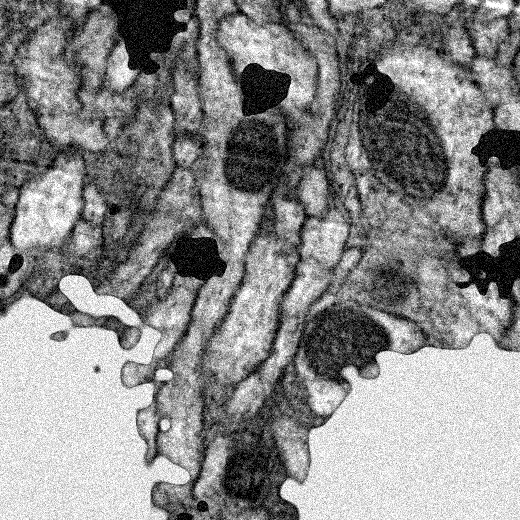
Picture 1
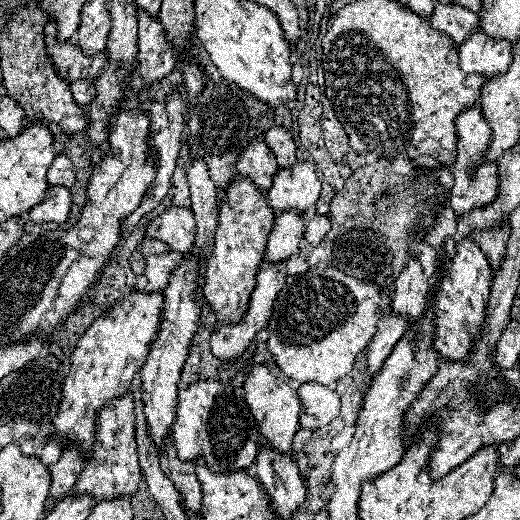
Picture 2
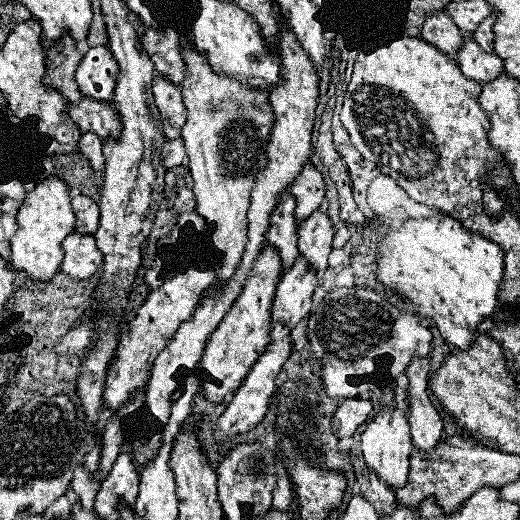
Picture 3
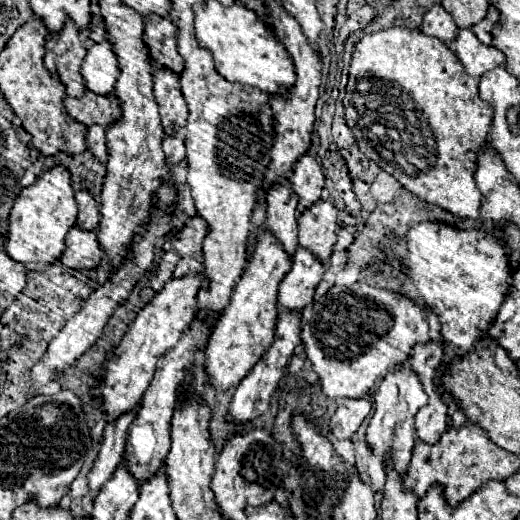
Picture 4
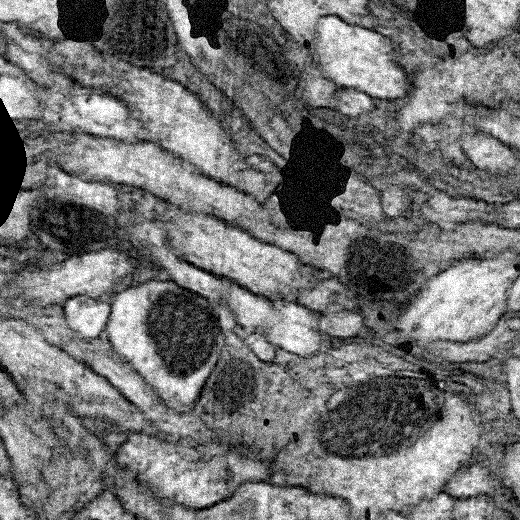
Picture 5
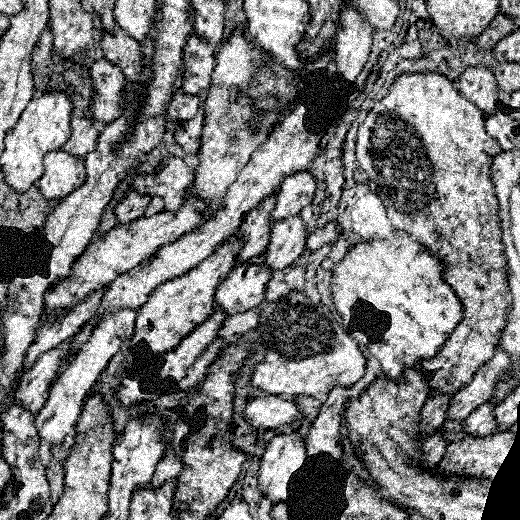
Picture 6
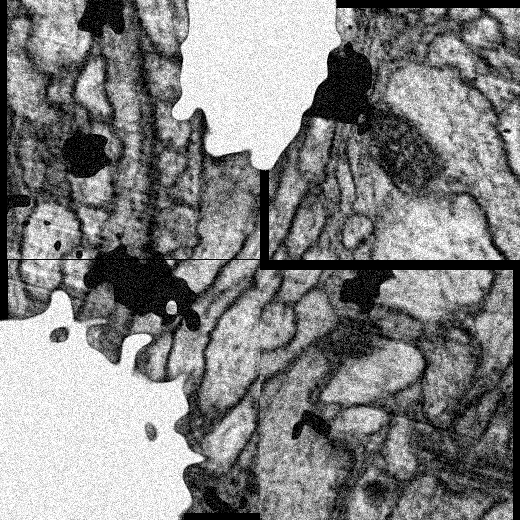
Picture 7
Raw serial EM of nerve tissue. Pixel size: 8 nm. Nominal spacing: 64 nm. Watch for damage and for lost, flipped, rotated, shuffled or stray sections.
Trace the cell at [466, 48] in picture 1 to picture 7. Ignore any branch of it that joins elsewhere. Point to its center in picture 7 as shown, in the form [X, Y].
[447, 52]

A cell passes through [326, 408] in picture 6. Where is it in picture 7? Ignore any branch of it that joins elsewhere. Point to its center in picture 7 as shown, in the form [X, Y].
[401, 464]

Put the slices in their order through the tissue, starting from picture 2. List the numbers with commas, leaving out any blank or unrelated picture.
2, 5, 1, 4, 3, 6, 7

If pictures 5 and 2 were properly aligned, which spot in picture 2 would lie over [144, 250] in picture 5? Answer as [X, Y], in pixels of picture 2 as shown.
[241, 360]

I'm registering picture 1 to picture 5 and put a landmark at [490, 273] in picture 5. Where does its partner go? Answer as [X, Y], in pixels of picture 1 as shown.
[246, 43]

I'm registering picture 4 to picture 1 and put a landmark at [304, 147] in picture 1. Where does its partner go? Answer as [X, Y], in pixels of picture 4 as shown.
[292, 130]

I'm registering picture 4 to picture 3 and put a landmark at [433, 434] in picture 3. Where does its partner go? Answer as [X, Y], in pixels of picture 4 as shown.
[433, 434]

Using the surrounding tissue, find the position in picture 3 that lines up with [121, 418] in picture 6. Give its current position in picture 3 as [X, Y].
[217, 470]

